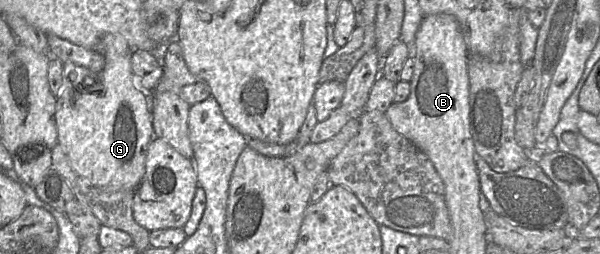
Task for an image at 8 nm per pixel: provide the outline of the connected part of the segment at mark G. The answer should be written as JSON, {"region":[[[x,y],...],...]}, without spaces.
{"region":[[[108,33],[102,38],[102,54],[105,67],[100,72],[63,63],[62,90],[56,99],[55,123],[58,143],[64,148],[75,172],[94,187],[109,190],[136,190],[145,174],[148,146],[153,137],[150,95],[136,83],[131,67],[132,49],[119,33]]]}

